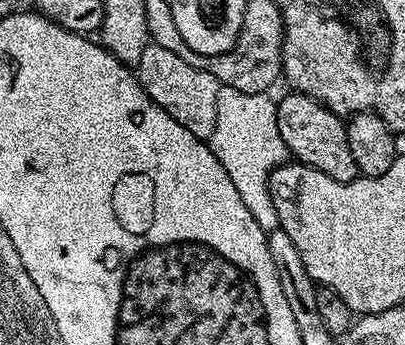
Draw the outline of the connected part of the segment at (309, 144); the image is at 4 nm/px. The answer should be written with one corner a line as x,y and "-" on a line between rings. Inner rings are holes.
286,91
282,98
277,98
276,104
276,123
280,127
280,139
284,139
286,152
295,162
312,167
316,171
324,171
324,175
337,181
353,181
359,176
356,159
352,159
352,151
348,148
348,135
343,118
337,117
328,107
303,93

